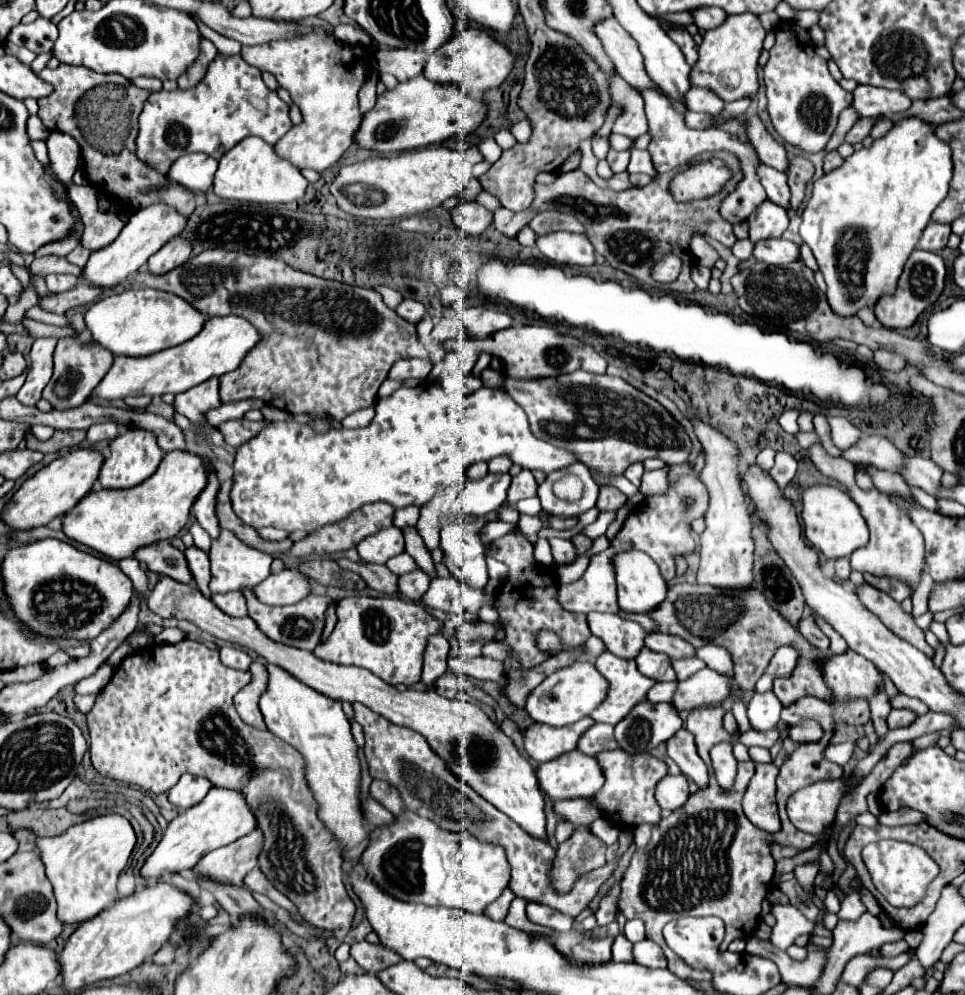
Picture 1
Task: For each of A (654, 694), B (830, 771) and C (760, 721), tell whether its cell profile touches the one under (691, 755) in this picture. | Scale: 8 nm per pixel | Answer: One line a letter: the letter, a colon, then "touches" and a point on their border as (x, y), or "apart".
A: apart
B: touches (699, 756)
C: apart

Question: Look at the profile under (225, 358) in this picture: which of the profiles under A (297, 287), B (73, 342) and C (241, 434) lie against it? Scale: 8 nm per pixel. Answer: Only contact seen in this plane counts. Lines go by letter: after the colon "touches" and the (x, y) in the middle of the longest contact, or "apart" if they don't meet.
A: touches (250, 348)
B: touches (101, 379)
C: apart

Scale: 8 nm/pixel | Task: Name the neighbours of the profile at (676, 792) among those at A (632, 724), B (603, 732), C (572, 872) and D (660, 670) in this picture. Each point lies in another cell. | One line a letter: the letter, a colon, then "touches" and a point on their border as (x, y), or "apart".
A: apart
B: apart
C: apart
D: apart

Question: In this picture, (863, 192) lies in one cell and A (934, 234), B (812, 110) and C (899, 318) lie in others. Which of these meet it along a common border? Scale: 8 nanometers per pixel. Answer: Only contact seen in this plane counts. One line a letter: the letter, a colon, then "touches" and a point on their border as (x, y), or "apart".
A: touches (921, 233)
B: apart
C: touches (898, 279)

